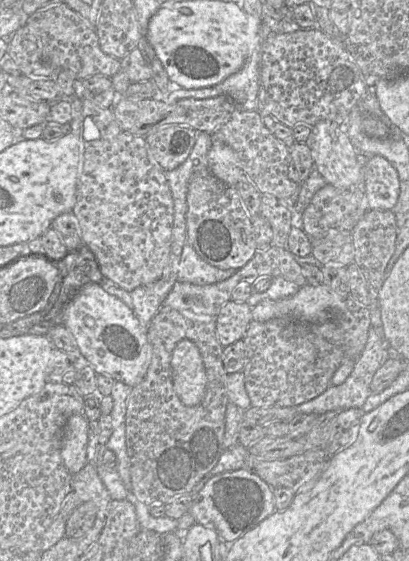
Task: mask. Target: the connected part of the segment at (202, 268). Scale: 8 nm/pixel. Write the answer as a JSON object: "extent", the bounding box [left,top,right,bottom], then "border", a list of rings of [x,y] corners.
{"extent":[177,241,235,285],"border":[[[186,241],[178,265],[177,281],[198,285],[213,284],[229,278],[235,271],[234,269],[223,270],[207,263]]]}

